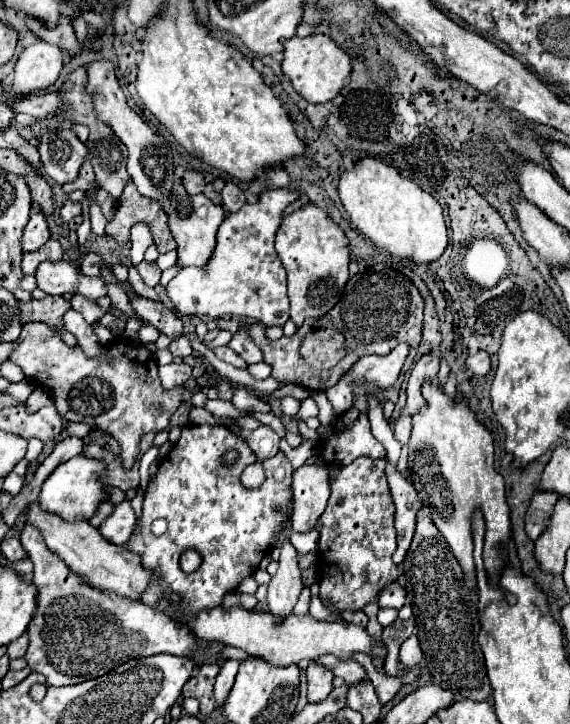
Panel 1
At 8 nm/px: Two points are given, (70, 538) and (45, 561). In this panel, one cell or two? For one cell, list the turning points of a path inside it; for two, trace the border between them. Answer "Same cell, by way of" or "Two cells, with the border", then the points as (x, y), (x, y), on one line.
Two cells, with the border (27, 523), (33, 524), (38, 528), (48, 548), (54, 554), (57, 554), (75, 575), (81, 576), (84, 582), (95, 590)

